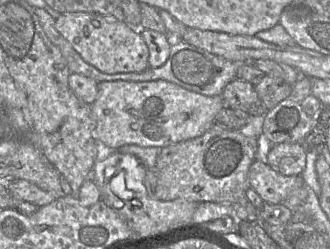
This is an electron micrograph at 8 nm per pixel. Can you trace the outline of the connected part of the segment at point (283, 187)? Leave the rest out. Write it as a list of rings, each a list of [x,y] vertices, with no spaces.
[[[259,159],[250,166],[248,178],[250,187],[270,204],[284,204],[293,191],[306,186],[301,175],[282,175]]]

